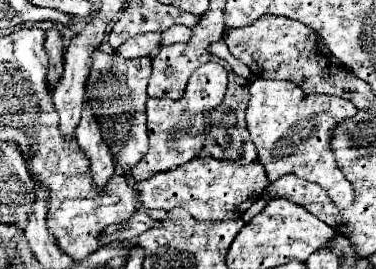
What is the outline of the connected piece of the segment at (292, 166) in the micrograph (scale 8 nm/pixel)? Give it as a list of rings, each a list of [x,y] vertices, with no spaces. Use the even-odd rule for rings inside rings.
[[[262,77],[252,81],[246,123],[252,143],[258,149],[258,161],[264,165],[270,181],[262,197],[268,199],[268,189],[274,179],[294,173],[296,177],[324,187],[336,205],[350,205],[354,201],[354,189],[338,169],[330,141],[332,129],[356,113],[358,109],[354,109],[350,101],[332,95],[308,95],[292,81],[268,81]]]

